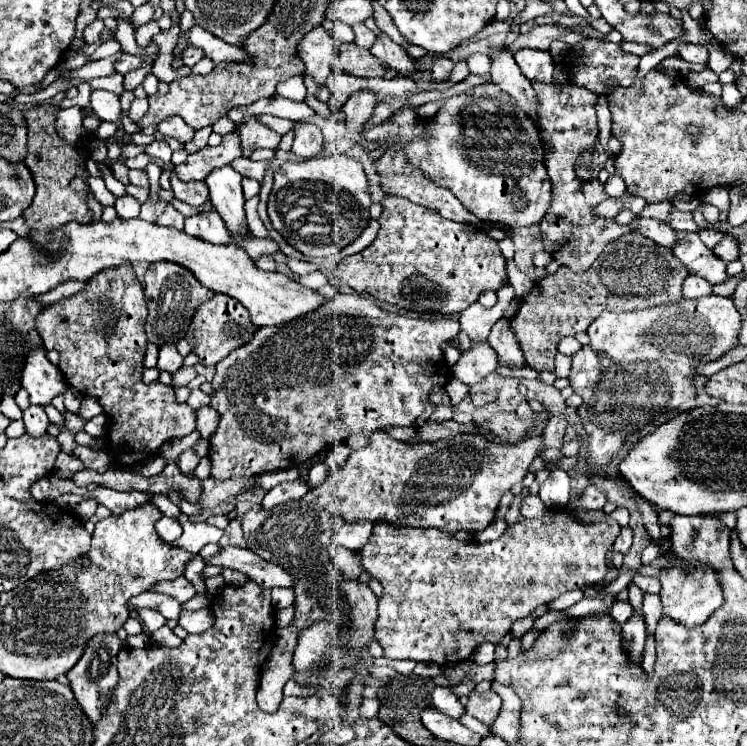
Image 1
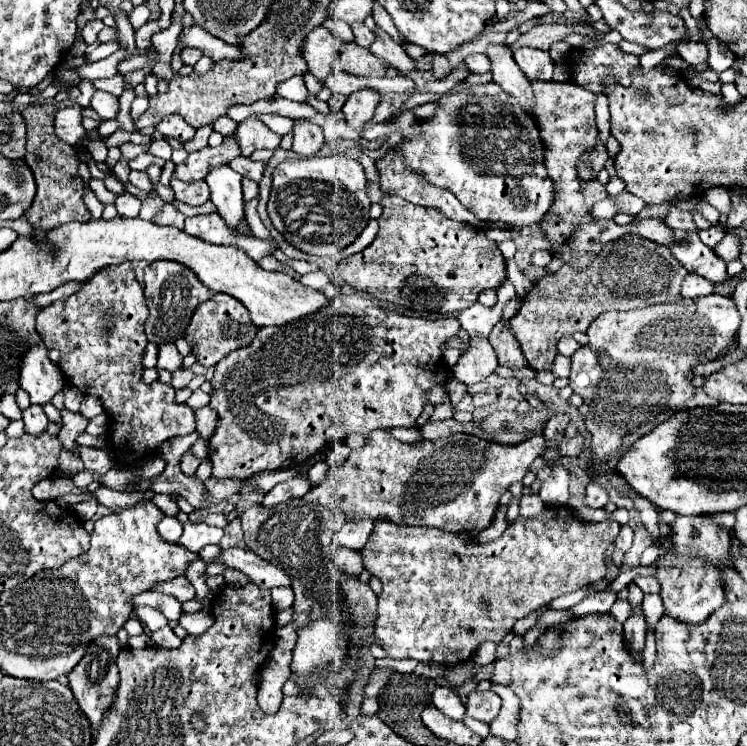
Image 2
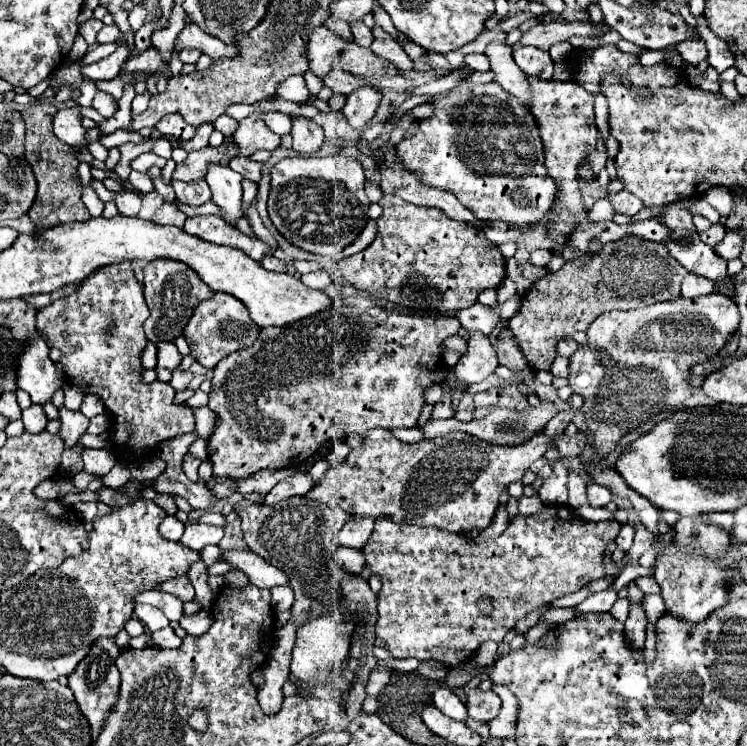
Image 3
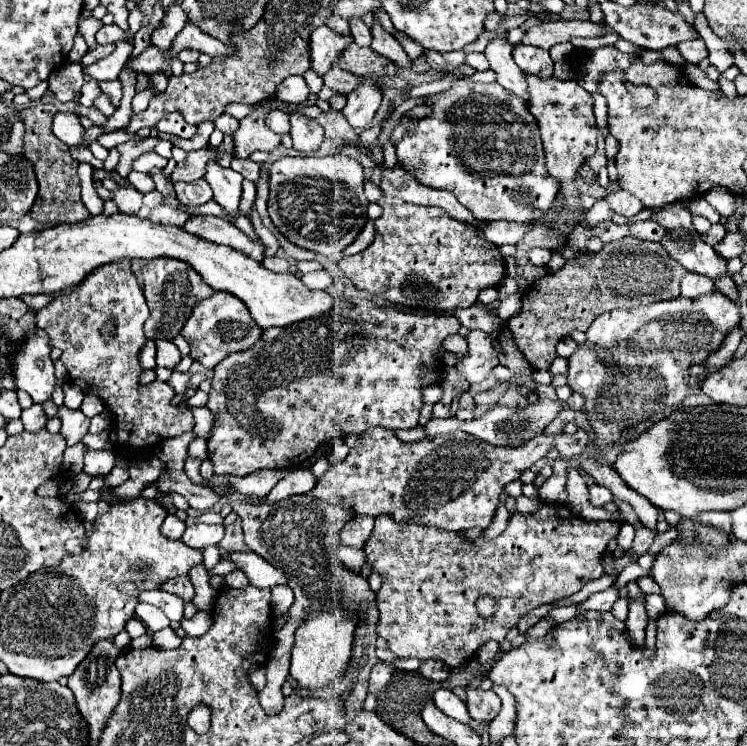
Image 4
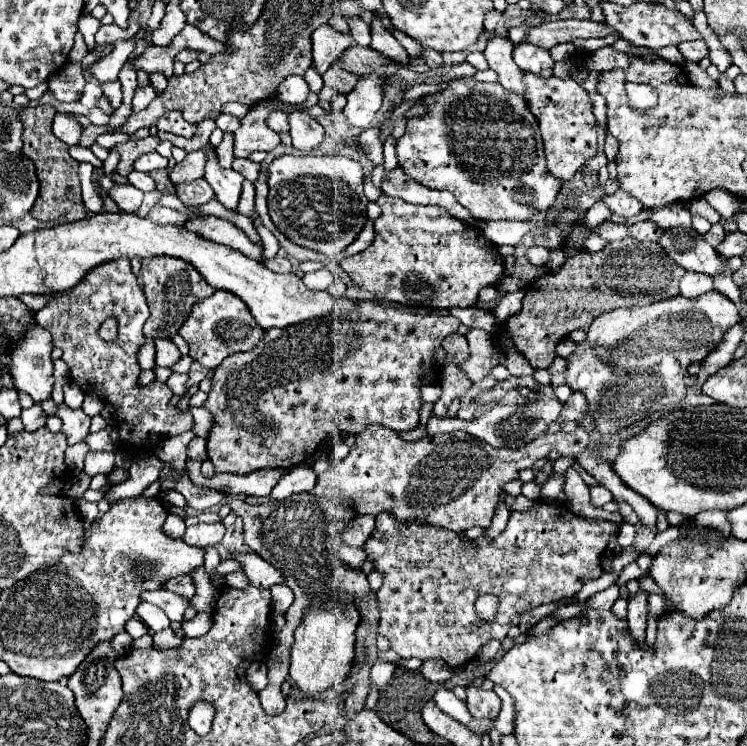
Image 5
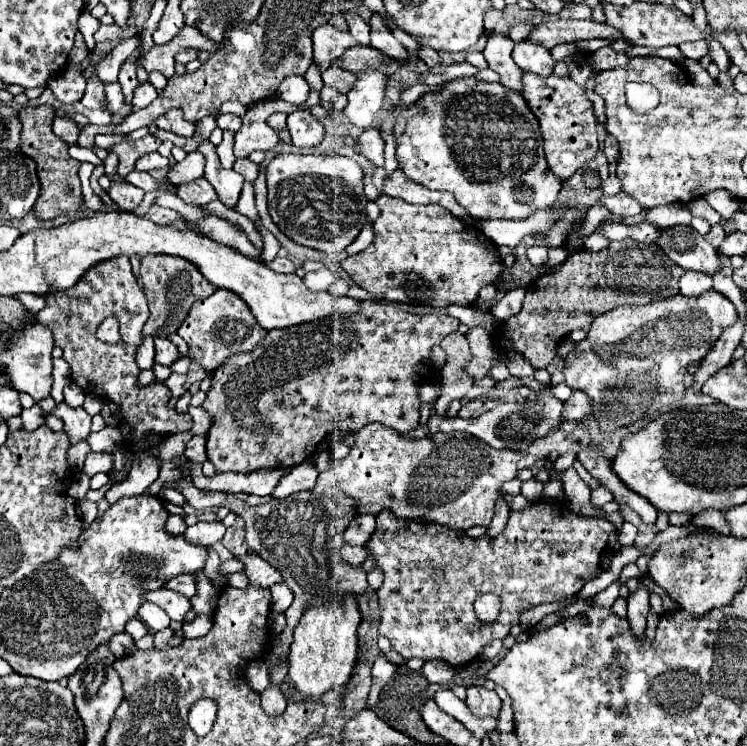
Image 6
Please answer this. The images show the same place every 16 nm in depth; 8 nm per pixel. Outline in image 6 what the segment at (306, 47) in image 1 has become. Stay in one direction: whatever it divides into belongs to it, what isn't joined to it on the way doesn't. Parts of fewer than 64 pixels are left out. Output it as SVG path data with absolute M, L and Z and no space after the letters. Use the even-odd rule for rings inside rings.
M322 24L312 34L312 48L314 48L314 64L320 72L324 72L336 58L340 58L346 48L354 46L350 32L340 32L330 24Z

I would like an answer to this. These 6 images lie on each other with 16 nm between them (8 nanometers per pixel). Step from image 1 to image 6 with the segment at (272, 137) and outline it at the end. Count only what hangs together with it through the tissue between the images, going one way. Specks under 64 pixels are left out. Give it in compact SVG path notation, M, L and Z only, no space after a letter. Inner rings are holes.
M262 100L260 104L250 106L246 116L242 118L242 128L234 136L234 156L248 158L254 150L272 150L280 138L266 124L266 118L276 110L294 110L292 104L278 100Z

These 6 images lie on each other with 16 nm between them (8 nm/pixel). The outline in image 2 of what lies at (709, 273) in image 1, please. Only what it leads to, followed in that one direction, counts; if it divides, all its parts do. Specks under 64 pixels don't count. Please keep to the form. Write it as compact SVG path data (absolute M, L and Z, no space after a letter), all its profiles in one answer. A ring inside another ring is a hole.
M682 232L676 244L670 246L670 252L684 264L688 272L698 274L712 284L720 284L728 278L726 264L712 252L712 248L702 244L698 232Z

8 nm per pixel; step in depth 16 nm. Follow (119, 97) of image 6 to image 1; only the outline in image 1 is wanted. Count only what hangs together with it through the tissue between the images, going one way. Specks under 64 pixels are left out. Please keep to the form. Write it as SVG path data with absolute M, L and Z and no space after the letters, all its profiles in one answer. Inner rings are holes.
M118 72L104 76L104 78L92 78L92 80L88 80L88 84L92 88L102 88L102 90L110 90L114 94L122 94L122 74L118 74Z

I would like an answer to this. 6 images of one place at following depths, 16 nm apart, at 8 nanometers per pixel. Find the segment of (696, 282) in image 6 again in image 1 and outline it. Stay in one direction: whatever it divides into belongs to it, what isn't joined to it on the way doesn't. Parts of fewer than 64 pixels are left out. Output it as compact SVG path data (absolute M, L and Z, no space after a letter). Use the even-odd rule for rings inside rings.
M690 274L690 276L684 280L684 284L682 284L682 296L684 296L686 300L700 298L700 296L708 296L708 294L712 294L712 286L710 286L704 278L700 278L700 276Z

